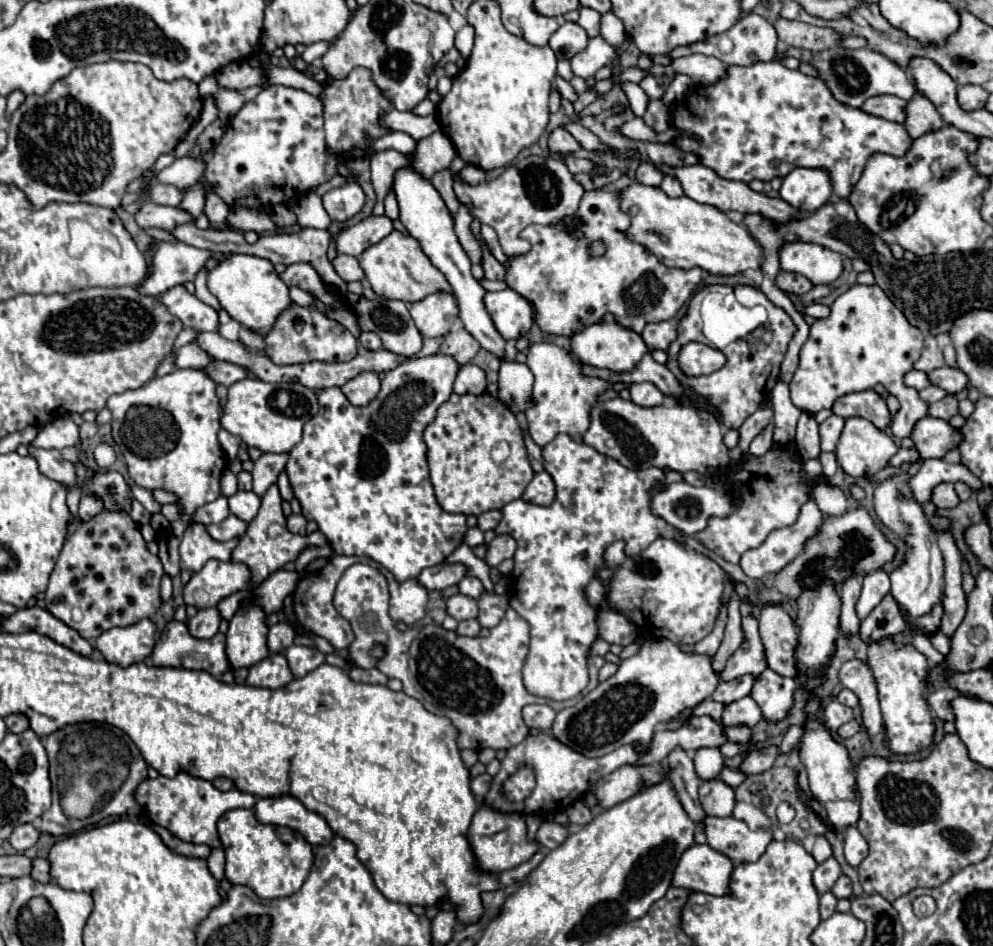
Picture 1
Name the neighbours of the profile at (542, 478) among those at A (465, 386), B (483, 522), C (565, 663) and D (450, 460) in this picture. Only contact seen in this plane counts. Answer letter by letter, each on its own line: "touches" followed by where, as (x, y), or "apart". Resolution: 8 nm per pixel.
A: apart
B: apart
C: touches (554, 495)
D: touches (526, 485)

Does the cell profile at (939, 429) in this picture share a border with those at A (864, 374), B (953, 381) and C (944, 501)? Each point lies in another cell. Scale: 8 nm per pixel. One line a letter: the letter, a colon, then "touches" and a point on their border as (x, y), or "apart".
A: touches (916, 423)
B: apart
C: apart

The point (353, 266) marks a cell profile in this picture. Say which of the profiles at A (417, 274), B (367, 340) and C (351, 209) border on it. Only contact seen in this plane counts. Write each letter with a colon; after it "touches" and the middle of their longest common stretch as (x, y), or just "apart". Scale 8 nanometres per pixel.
A: touches (361, 268)
B: apart
C: apart

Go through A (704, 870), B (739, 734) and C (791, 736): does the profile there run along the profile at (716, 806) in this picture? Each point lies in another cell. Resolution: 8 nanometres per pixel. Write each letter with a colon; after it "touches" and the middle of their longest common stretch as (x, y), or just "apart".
A: apart
B: apart
C: apart

